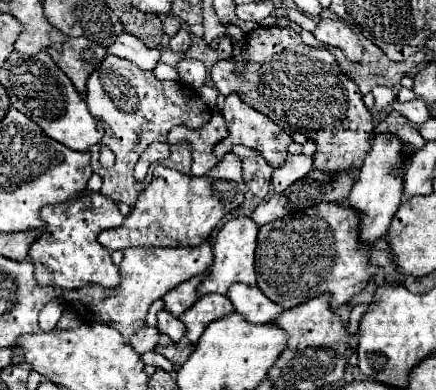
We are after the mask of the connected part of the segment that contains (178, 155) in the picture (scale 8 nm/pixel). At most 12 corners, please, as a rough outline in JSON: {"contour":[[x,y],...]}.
{"contour":[[172,145],[164,165],[190,173],[190,145]]}

